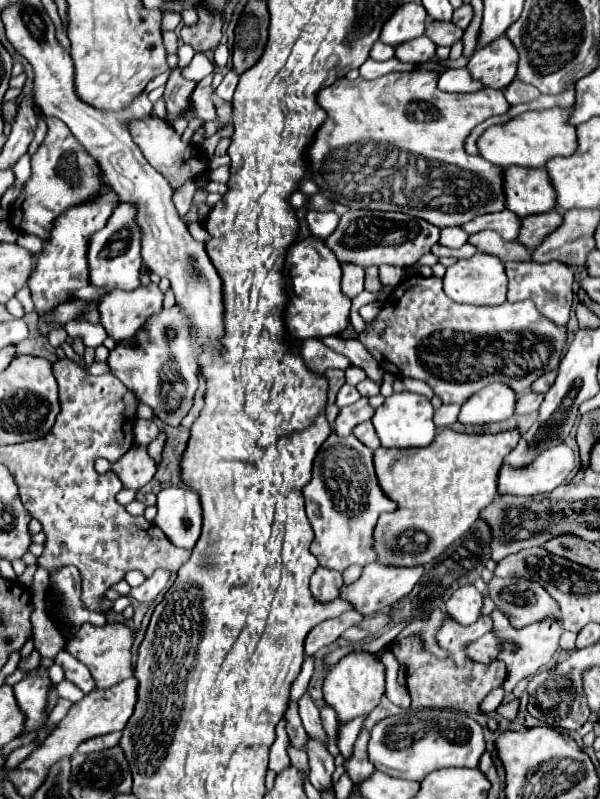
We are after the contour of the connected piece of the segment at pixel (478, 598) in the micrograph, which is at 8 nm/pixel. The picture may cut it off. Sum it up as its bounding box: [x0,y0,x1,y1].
[446,585,482,625]

